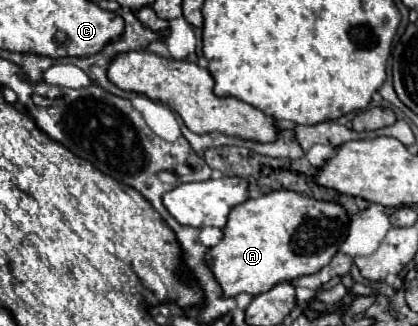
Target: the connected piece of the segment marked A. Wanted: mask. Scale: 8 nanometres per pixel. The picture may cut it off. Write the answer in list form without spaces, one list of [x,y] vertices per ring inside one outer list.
[[[271,191],[259,199],[247,199],[245,203],[233,207],[229,213],[229,221],[223,229],[223,239],[219,245],[211,247],[207,253],[207,263],[219,281],[225,297],[235,297],[239,293],[259,295],[269,291],[273,285],[281,281],[291,281],[301,275],[311,275],[329,265],[333,255],[339,251],[345,235],[349,233],[349,215],[341,203],[333,201],[317,201],[305,197],[295,191]]]

